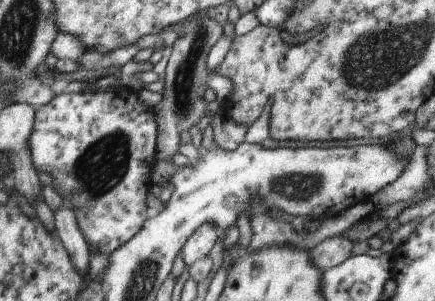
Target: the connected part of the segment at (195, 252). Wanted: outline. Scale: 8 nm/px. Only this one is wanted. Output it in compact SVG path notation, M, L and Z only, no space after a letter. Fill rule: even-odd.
M205 222L187 239L180 250L181 258L187 266L197 262L199 258L212 254L214 244L220 236L220 229L213 222Z

